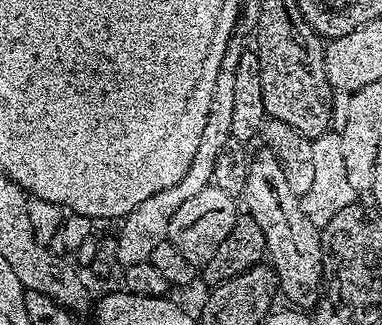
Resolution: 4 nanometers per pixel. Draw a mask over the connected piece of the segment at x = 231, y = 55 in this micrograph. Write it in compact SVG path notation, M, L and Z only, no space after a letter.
M241 33L234 34L233 38L229 40L227 53L223 57L223 65L219 69L219 77L215 81L215 93L211 93L211 109L207 117L207 125L203 125L203 138L199 141L199 150L195 152L195 161L191 161L191 169L187 169L183 181L171 185L171 189L163 189L163 193L155 193L155 197L147 197L147 201L143 201L143 205L139 205L130 215L125 216L120 224L120 227L122 226L121 232L116 232L115 238L117 241L117 262L122 268L149 262L155 245L166 242L168 235L165 234L168 233L169 222L173 219L173 199L196 200L205 192L205 188L212 184L216 157L231 138L231 112L235 106L235 65L239 65L239 57L246 50L247 43L245 43L244 37L241 36Z

